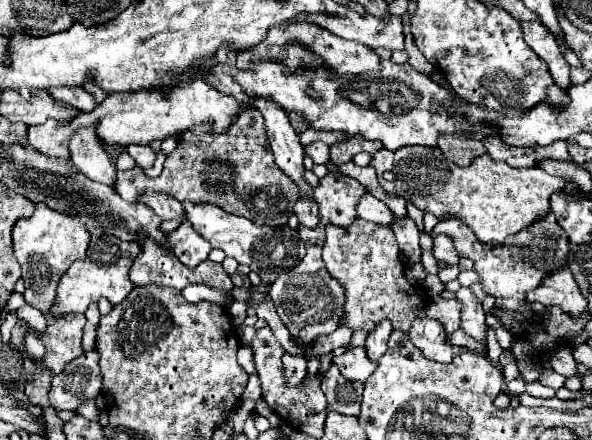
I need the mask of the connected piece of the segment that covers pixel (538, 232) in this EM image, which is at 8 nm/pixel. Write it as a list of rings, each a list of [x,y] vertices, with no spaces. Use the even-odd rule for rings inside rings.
[[[551,211],[547,213],[547,217],[545,217],[545,219],[535,221],[533,225],[529,225],[529,229],[521,229],[521,233],[513,233],[513,237],[507,237],[503,245],[497,245],[497,243],[481,243],[481,241],[477,241],[475,233],[473,233],[465,223],[457,221],[457,219],[439,221],[439,223],[433,227],[433,231],[430,232],[430,236],[434,238],[440,233],[449,235],[449,237],[453,239],[455,249],[457,249],[457,253],[459,253],[459,255],[473,259],[473,263],[475,263],[475,267],[473,267],[473,269],[477,271],[477,275],[479,275],[479,279],[481,279],[481,287],[483,287],[483,289],[487,289],[487,291],[489,291],[489,297],[493,297],[493,299],[495,299],[495,309],[521,313],[521,315],[523,315],[523,321],[529,321],[529,317],[533,317],[533,315],[535,315],[535,311],[533,311],[531,303],[527,301],[527,293],[529,293],[529,291],[533,291],[533,289],[537,289],[537,285],[541,285],[541,281],[543,281],[549,273],[555,273],[557,269],[567,267],[569,239],[565,237],[565,231],[557,225],[557,219],[553,217],[553,213],[551,213]],[[513,283],[515,283],[515,285],[521,285],[519,289],[525,289],[525,291],[527,291],[527,293],[525,293],[525,303],[523,303],[523,305],[521,305],[521,301],[519,301],[519,299],[521,299],[521,295],[515,291],[515,287],[509,287],[509,285],[513,285]]]

